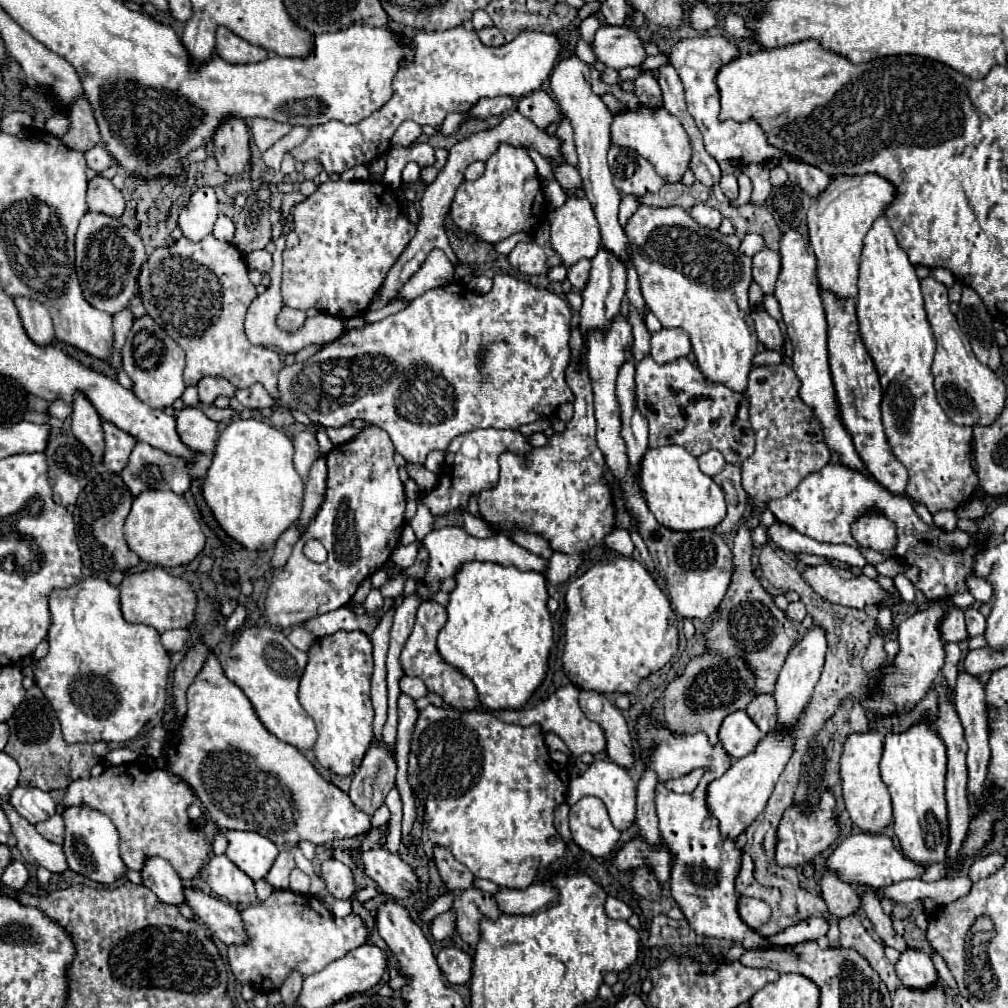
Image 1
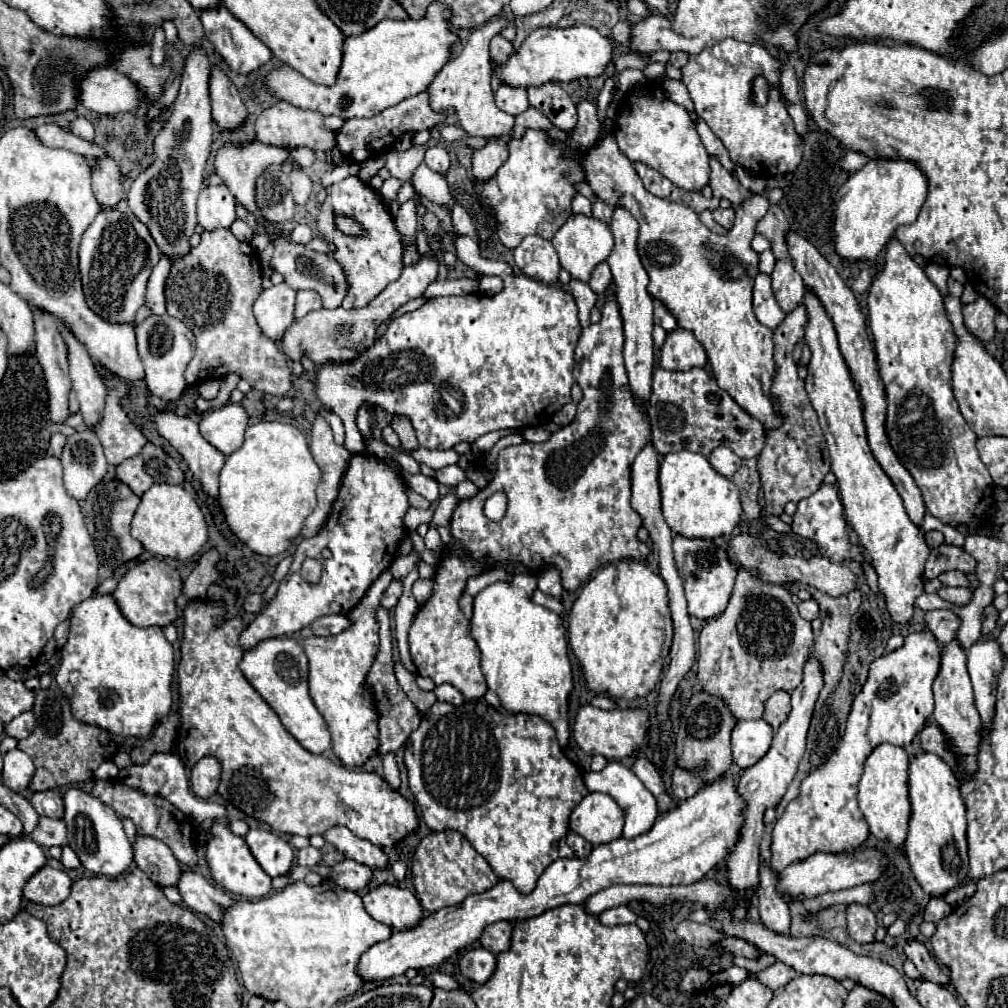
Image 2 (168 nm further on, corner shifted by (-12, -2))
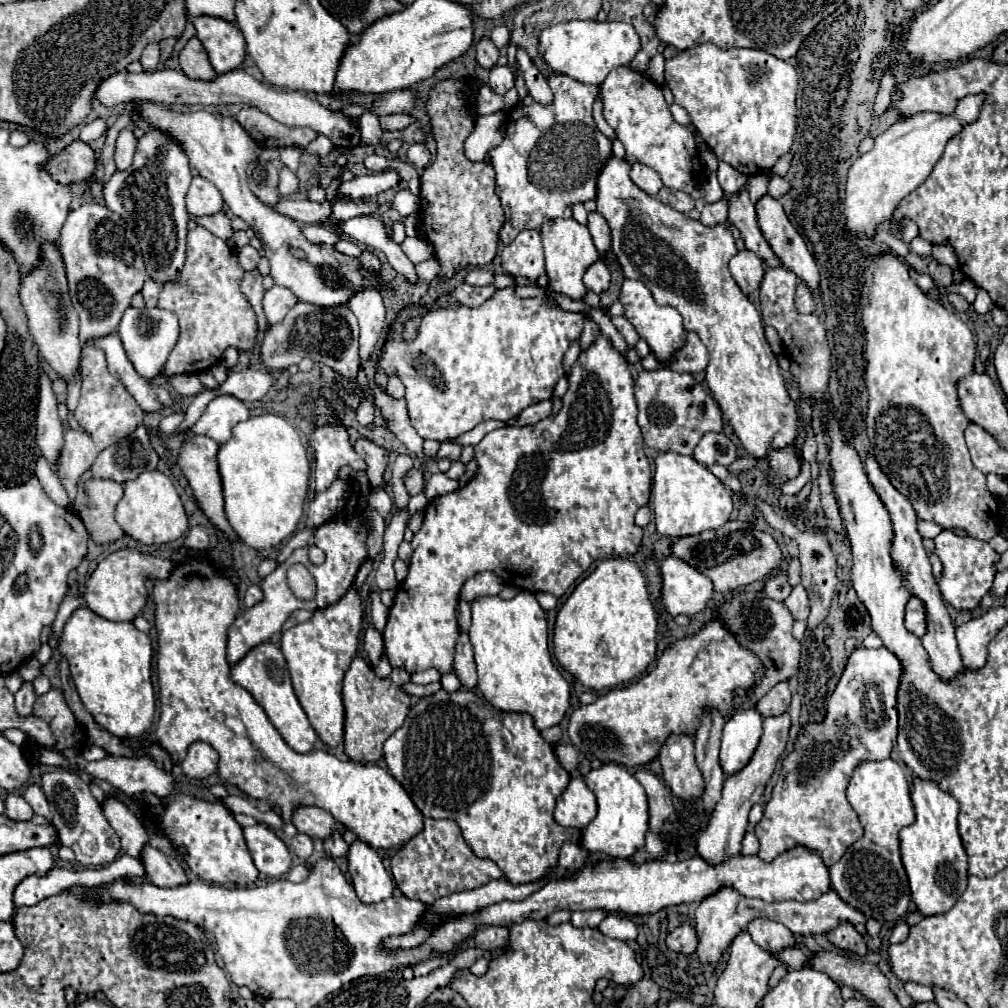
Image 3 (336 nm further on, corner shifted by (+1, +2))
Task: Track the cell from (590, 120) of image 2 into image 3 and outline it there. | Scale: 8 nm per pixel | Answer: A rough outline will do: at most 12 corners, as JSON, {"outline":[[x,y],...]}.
{"outline":[[550,74],[488,152],[510,244],[596,198],[600,86]]}

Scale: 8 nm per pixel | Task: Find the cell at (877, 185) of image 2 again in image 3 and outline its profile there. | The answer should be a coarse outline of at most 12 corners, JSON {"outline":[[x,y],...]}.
{"outline":[[954,114],[902,116],[848,172],[844,216],[872,236],[928,178],[946,142],[978,120]]}

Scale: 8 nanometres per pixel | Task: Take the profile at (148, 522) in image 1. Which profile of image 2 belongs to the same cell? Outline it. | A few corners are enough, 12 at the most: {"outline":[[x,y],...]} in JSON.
{"outline":[[153,484],[131,536],[153,556],[189,560],[209,538],[183,486]]}

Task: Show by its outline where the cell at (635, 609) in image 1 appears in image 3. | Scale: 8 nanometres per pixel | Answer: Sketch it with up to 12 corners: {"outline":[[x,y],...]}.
{"outline":[[606,558],[556,616],[554,656],[588,690],[656,656],[644,574]]}

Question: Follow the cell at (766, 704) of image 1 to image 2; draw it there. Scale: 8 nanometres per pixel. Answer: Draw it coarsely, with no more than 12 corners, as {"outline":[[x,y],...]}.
{"outline":[[775,692],[765,704],[763,720],[773,730],[787,720],[789,694]]}

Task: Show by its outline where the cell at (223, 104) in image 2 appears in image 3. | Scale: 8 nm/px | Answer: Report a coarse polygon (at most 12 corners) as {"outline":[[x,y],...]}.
{"outline":[[196,36],[180,50],[178,62],[190,78],[216,76]]}

